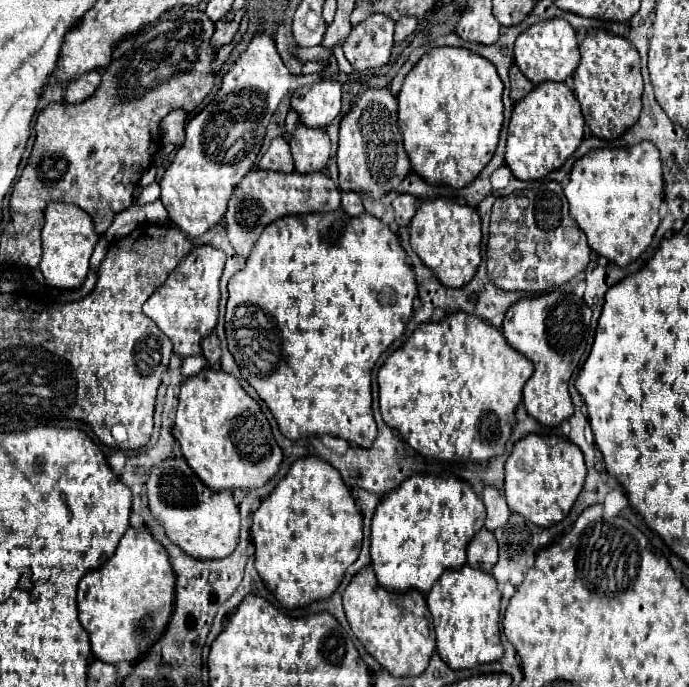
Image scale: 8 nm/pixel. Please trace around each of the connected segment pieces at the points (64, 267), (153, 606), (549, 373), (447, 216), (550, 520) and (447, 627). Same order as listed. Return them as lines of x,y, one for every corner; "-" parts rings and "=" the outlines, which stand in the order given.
61,202
49,204
49,208
45,210
45,226
41,230
43,254
39,264
45,284
61,290
79,288
87,276
89,258
93,254
97,240
99,234
93,232
93,220
89,220
85,212
81,212
81,208
73,208
73,204
61,204
=
127,528
123,534
117,552
97,570
91,570
81,578
77,590
77,606
79,606
79,622
87,630
91,638
93,654
99,660
109,664
117,662
133,662
145,656
151,646
163,636
167,622
173,614
175,600
175,572
171,568
171,560
167,550
151,536
145,528
=
553,290
553,292
537,296
537,298
521,298
505,314
505,320
503,320
505,340
517,352
527,356
535,366
533,376
527,380
527,384
523,388
523,404
525,404
529,416
533,416
543,426
555,428
573,414
573,404
571,404
571,396
569,396
569,378
573,376
581,356
589,354
589,350
593,346
593,332
591,332
589,324
591,324
591,308
585,304
585,300
581,300
575,294
565,294
559,290
=
447,198
425,200
409,224
411,246
421,262
447,288
461,288
475,276
481,264
481,218
477,210
=
527,434
515,444
505,464
503,492
505,492
509,510
515,514
521,514
523,518
531,520
541,528
549,528
561,522
569,514
573,502
577,500
583,488
585,474
587,474
587,468
585,468
581,450
571,440
557,434
549,434
549,436
=
471,566
449,570
437,580
437,584
433,584
425,598
437,634
437,654
449,668
473,668
503,658
505,650
499,638
501,592
491,574
473,570

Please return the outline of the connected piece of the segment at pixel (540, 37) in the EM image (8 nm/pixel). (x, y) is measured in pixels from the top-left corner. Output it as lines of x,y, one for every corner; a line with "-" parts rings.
551,18
531,26
515,40
515,64
533,84
565,82
569,76
573,76
579,64
579,44
575,30
563,18

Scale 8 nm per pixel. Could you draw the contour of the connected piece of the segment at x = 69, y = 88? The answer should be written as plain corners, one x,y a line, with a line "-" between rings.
89,72
89,74
77,76
75,80
71,80
71,82
65,86
65,96
63,96
63,100
65,100
67,104
79,104
81,100
89,98
89,96
95,92
99,80
101,80
99,72

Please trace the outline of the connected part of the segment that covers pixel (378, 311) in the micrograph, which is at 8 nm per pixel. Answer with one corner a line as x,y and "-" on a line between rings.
343,210
327,212
327,214
305,214
305,216
283,216
269,224
259,240
255,242
245,268
231,276
229,280
229,302
227,302
227,314
225,314
225,334
229,342
229,350
241,368
243,378
255,388
259,398
267,404
273,418
279,424
279,430
291,438
297,440
301,436
313,434
321,436
331,434
345,438
351,444
357,444
361,448
369,448
377,436
377,424
373,420
371,412
371,370
379,356
405,332
405,326
413,314
413,300
417,296
417,282
413,276
413,270
405,262
405,252
399,244
397,234
391,232
391,228
381,222
379,218
363,212
361,216
349,216

